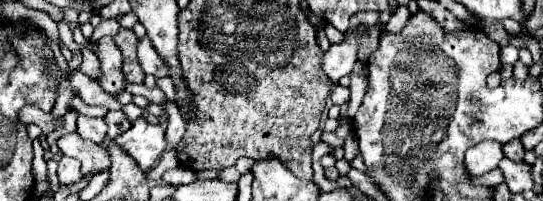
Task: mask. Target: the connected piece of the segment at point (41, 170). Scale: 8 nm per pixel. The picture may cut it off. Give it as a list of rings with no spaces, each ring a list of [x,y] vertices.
[[[39,138],[32,140],[33,145],[33,161],[32,161],[32,171],[34,175],[35,181],[44,181],[48,182],[48,173],[47,173],[47,165],[44,159],[44,149],[41,146],[41,141]]]

